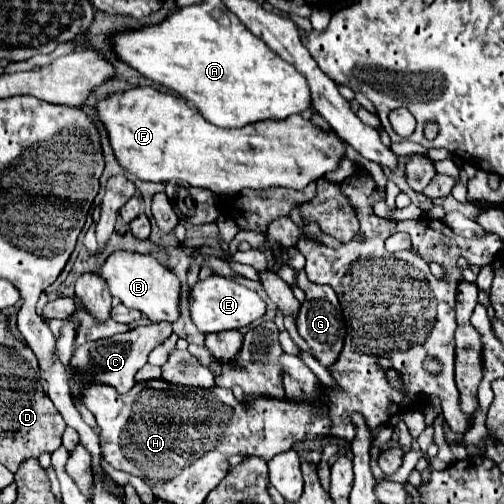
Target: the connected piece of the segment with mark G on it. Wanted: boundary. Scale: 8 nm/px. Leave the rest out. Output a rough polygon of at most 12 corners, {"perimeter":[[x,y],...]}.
{"perimeter":[[305,270],[297,332],[319,364],[337,360],[345,320],[331,286],[313,284]]}

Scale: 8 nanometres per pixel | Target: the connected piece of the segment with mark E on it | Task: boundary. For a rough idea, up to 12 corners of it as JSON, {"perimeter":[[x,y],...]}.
{"perimeter":[[223,276],[197,282],[191,318],[205,334],[245,328],[267,310]]}

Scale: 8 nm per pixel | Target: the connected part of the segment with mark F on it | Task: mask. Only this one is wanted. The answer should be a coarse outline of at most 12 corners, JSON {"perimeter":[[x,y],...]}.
{"perimeter":[[151,86],[95,110],[119,164],[215,194],[303,190],[345,142],[299,114],[225,130]]}

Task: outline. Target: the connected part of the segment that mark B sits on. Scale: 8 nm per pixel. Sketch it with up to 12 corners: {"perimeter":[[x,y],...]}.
{"perimeter":[[113,252],[111,296],[151,322],[179,320],[181,280],[149,254]]}

